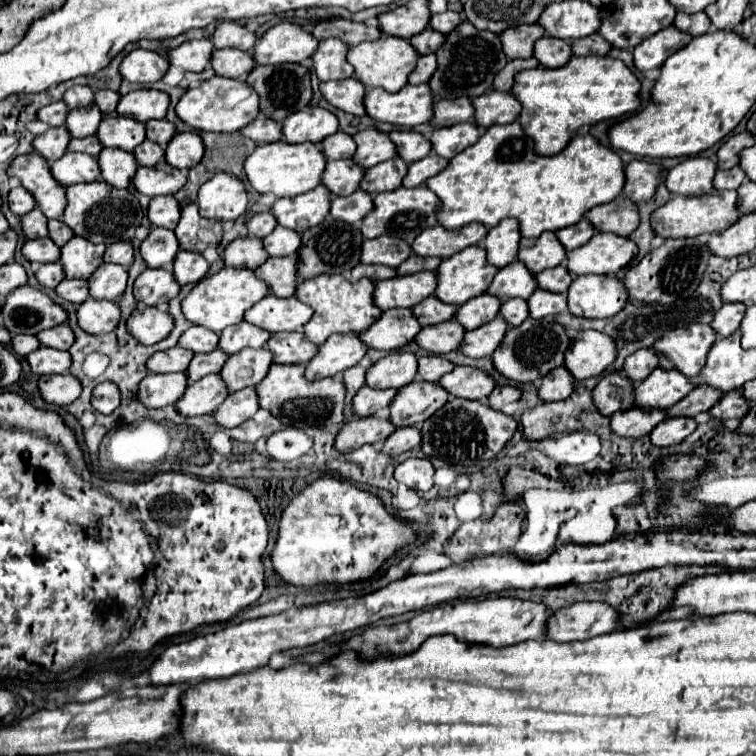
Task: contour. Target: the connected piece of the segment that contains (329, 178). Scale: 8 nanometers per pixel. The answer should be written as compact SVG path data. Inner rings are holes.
M339 159L327 161L325 173L321 175L321 185L325 185L333 197L339 197L357 191L361 179L363 179L361 167L357 167L351 159Z

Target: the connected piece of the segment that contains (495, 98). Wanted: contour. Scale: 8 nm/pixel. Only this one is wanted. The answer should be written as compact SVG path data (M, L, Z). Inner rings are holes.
M491 91L473 99L475 107L475 125L479 129L489 129L491 125L513 123L519 117L521 105L509 93Z

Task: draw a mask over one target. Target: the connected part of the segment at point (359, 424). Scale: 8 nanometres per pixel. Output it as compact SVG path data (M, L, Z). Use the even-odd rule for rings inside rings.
M375 417L353 419L353 421L341 425L341 429L335 437L335 449L339 453L349 453L363 445L379 445L393 431L395 431L395 427L385 417L383 419L375 419Z

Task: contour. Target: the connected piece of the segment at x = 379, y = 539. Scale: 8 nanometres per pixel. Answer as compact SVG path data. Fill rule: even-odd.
M323 475L303 489L283 511L271 561L277 575L297 587L351 583L371 577L385 559L413 541L413 529L403 519L391 517L377 495L361 491L349 481Z

